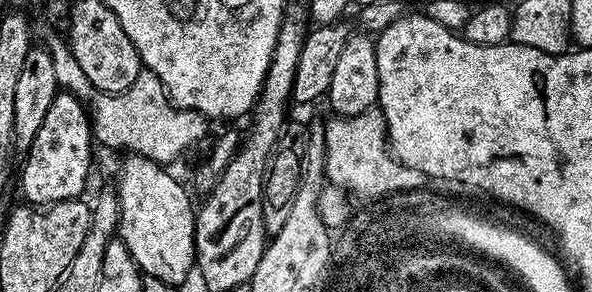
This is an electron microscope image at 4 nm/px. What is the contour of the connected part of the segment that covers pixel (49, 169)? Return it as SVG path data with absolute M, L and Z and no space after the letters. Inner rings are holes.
M60 91L49 106L49 112L41 123L41 131L37 131L37 139L33 139L31 146L25 150L24 157L27 158L24 159L23 170L19 173L19 189L23 192L22 200L26 204L42 207L82 198L87 189L87 177L93 172L91 145L93 146L93 134L88 106L73 94Z

